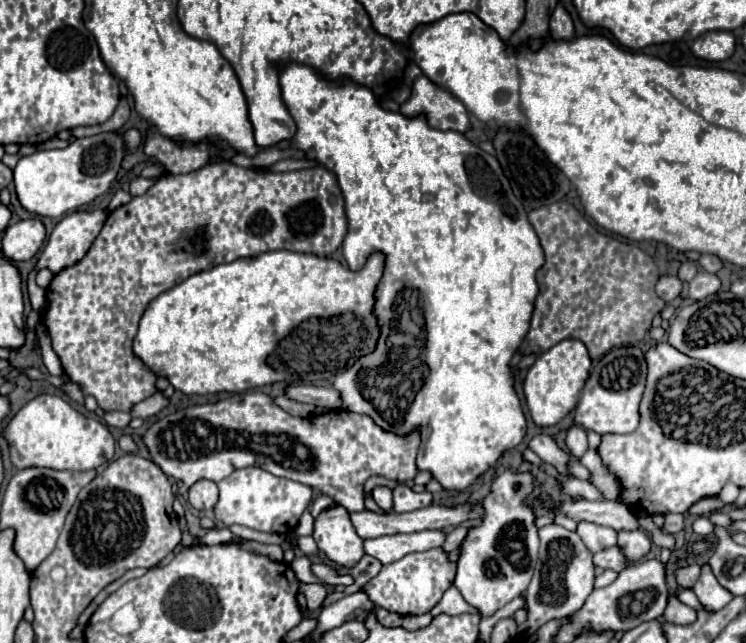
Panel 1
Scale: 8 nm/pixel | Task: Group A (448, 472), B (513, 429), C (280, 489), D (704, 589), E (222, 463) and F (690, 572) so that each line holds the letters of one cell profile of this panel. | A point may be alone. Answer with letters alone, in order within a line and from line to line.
A B
C
D
E
F

